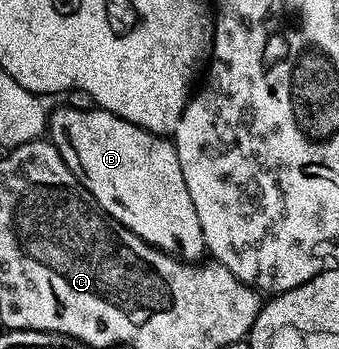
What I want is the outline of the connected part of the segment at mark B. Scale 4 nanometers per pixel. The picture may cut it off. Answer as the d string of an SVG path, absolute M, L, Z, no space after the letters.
M60 108L49 113L48 140L52 141L59 155L65 158L67 167L92 195L94 203L108 217L139 235L139 239L143 239L148 245L154 245L164 253L172 253L186 263L200 262L207 253L203 227L199 227L199 215L195 211L195 203L191 203L191 191L187 191L183 167L179 167L177 146L172 140L165 135L149 133L135 123L127 123L127 119L119 119L119 115L108 113L105 109L81 111Z

